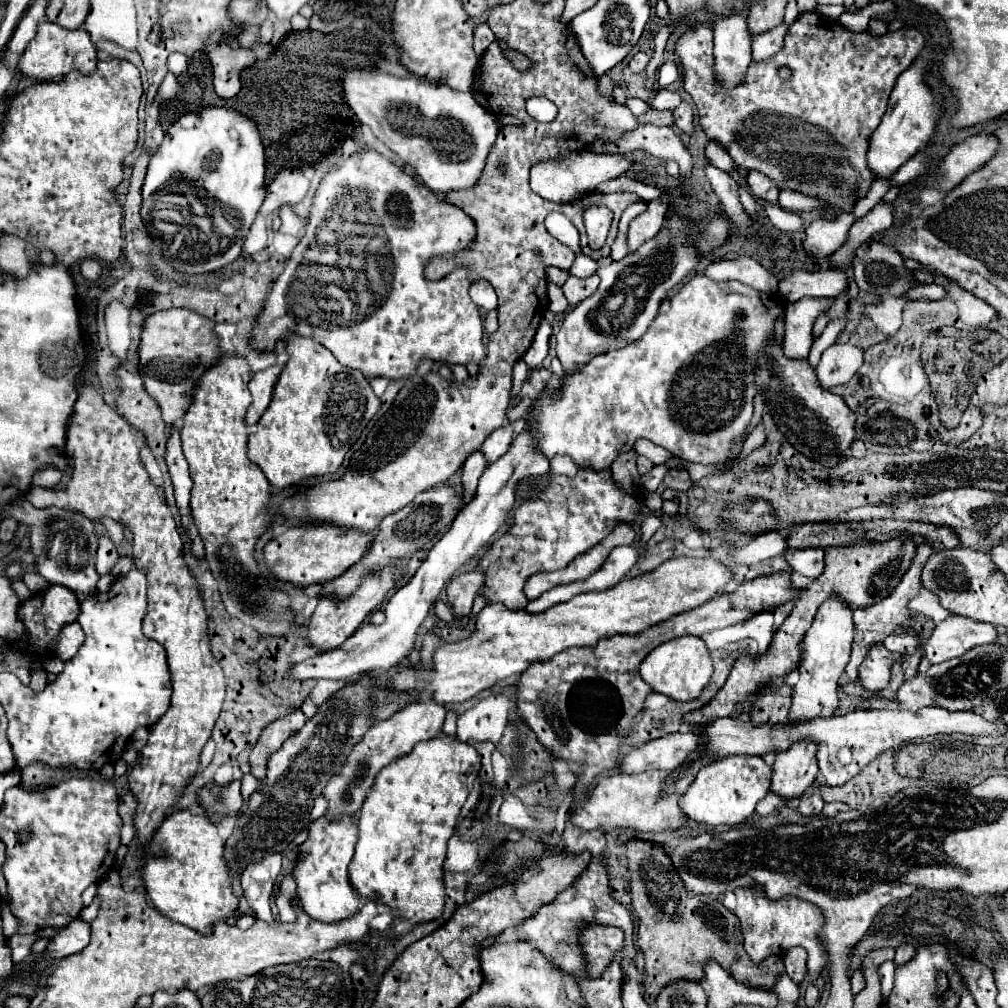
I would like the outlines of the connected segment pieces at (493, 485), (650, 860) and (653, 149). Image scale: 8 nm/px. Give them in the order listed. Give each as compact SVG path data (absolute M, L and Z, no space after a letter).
M525 429L513 439L509 451L499 457L495 463L487 467L487 471L479 479L477 497L463 507L463 511L457 515L455 523L439 537L439 541L431 547L427 559L421 563L417 573L411 577L411 581L397 589L395 595L387 603L387 619L383 625L365 624L357 629L343 647L319 653L311 659L305 659L301 663L295 663L289 669L289 677L293 679L347 679L353 675L359 675L363 671L381 669L387 671L401 661L405 661L415 647L415 637L419 633L419 627L423 625L425 617L429 615L431 607L437 601L437 595L441 589L451 581L451 577L469 561L473 559L483 545L489 543L493 533L507 521L513 503L515 503L515 485L523 477L537 477L549 473L549 461L535 451L531 439L527 437Z
M629 839L625 843L629 859L629 889L633 911L639 917L637 945L645 957L645 979L643 993L649 1005L655 1003L659 991L677 979L703 979L703 965L709 959L727 965L731 975L753 987L773 989L779 973L785 971L781 955L769 955L759 965L751 963L743 949L743 937L739 919L715 895L691 895L679 879L679 871L671 867L671 857L659 843Z
M645 123L633 131L623 133L615 141L595 139L595 143L587 147L587 151L593 151L593 153L633 153L637 149L643 149L655 157L677 161L681 167L679 177L683 179L683 189L689 189L691 155L673 127L657 127L657 125Z

